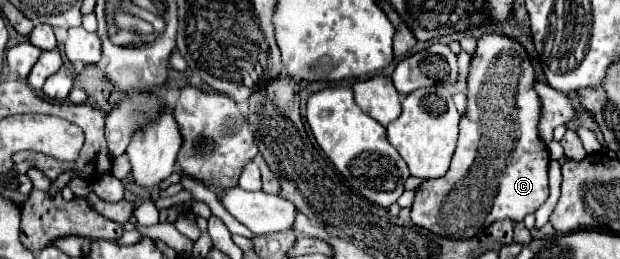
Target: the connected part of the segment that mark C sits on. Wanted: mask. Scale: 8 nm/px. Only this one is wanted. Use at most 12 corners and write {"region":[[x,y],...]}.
{"region":[[477,41],[467,115],[415,225],[469,239],[547,199],[525,49]]}

